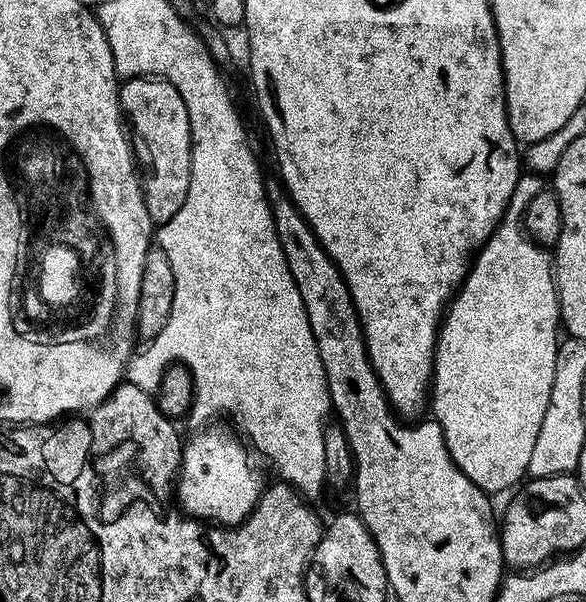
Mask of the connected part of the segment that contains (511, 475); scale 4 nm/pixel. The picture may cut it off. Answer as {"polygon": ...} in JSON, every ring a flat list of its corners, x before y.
{"polygon":[[526,172,519,177,514,194,510,198,510,205,506,207,505,218,494,229,494,235,486,241,486,245,478,251,473,259,469,274,466,275,462,286,449,303,442,324,438,327,438,345,434,347,432,397,428,402,429,409,431,411,434,409,433,421,440,424,448,452,455,464,462,467,464,476,468,476,468,480,475,482,481,490,486,491,487,495,490,496,495,496,494,494,500,493,501,490,511,489,510,491,513,491,527,477,528,459,532,456,532,447,536,444,536,436,540,436,540,424,544,424,544,412,548,412,548,400,552,396,552,380,556,376,556,352,560,341,558,284,554,280,551,255,527,234,523,222,526,205,530,203,532,196,539,194,543,188,543,179,536,173]]}

